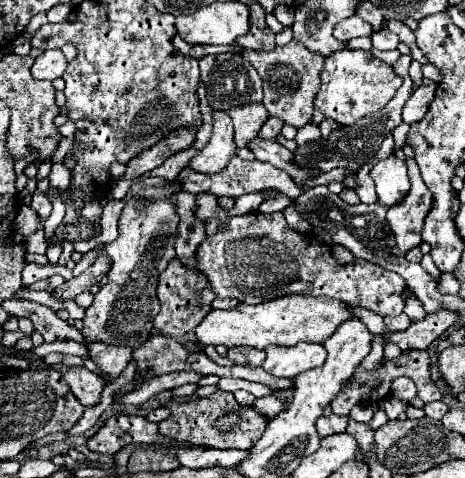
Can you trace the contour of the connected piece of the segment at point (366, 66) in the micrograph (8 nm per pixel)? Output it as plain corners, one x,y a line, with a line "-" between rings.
348,49
336,51
324,59
320,81
322,85
314,97
314,107
320,109
324,117
330,117
340,125
352,125
366,115
378,113
402,85
402,77
396,75
390,65
376,59
372,53

